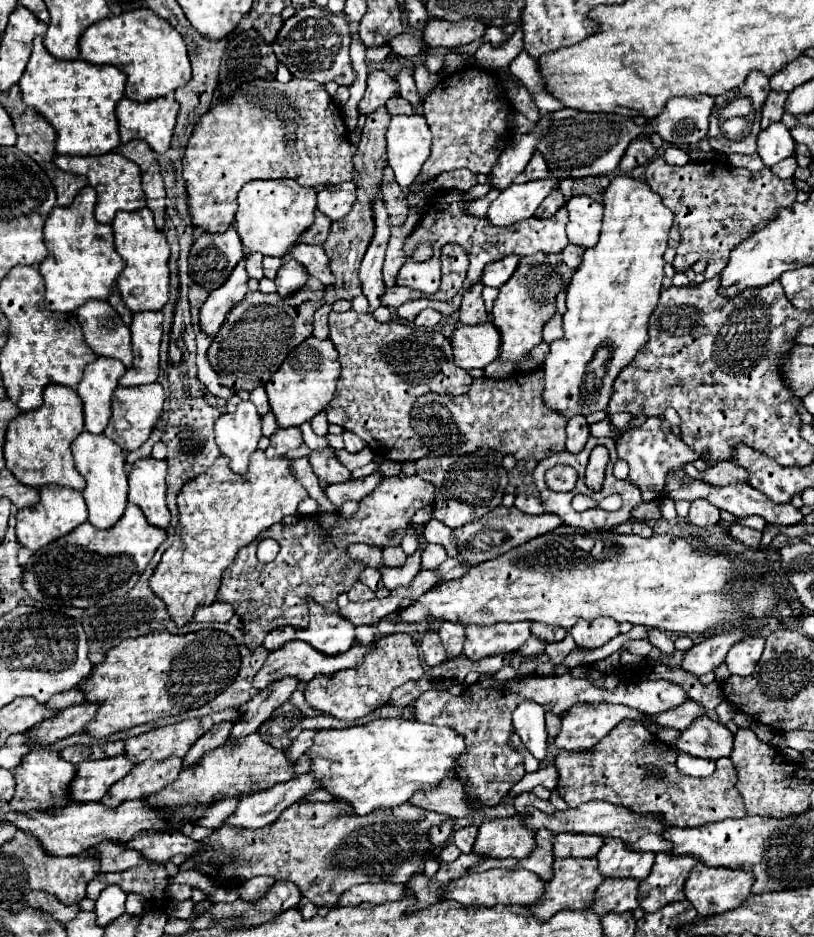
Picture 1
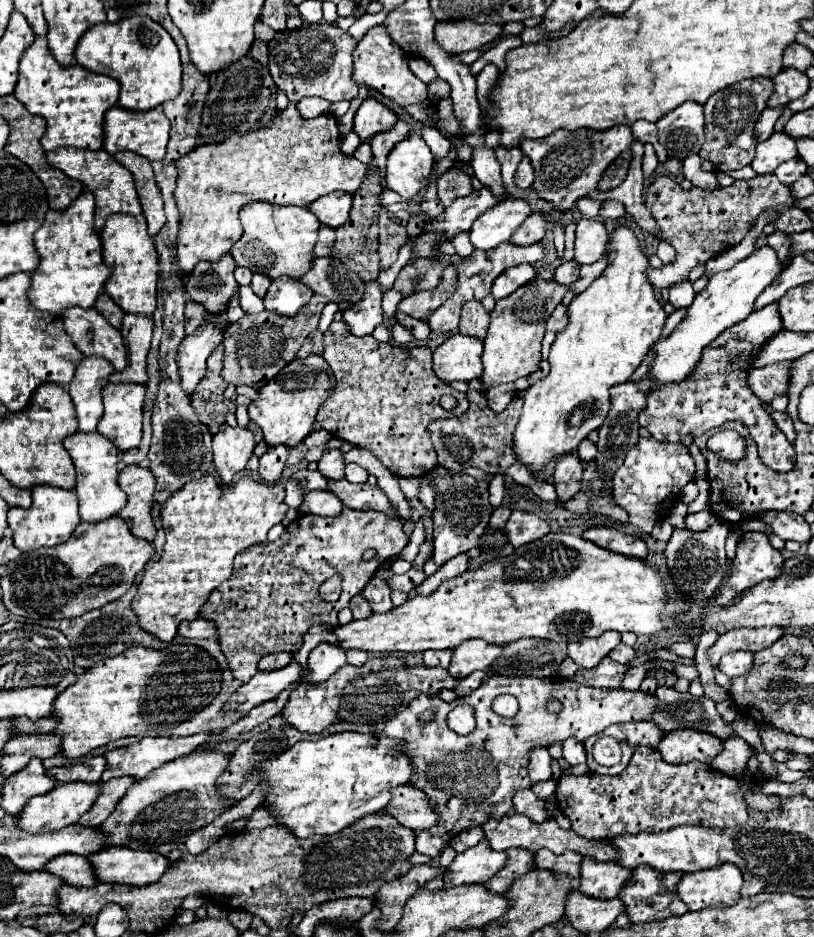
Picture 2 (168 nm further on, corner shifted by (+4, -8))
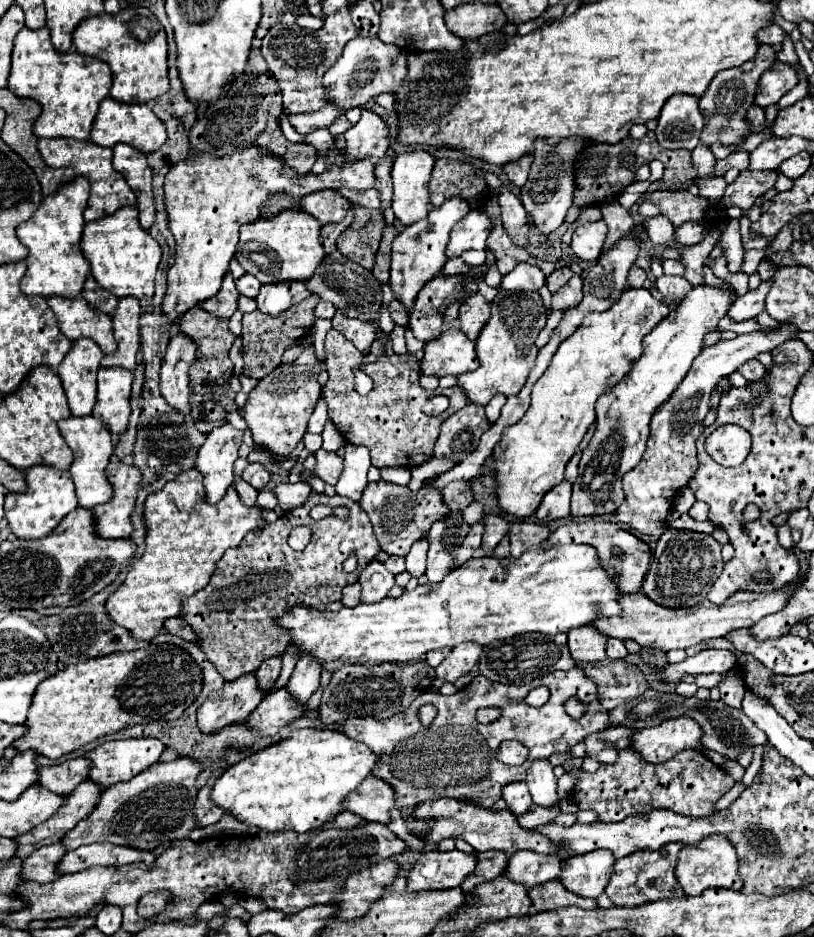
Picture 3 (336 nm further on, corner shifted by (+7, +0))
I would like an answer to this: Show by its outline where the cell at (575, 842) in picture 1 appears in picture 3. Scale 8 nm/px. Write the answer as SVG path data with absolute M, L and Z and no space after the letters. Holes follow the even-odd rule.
M522 850L510 856L506 866L506 876L526 884L528 888L554 880L560 874L560 860L554 854L538 854Z

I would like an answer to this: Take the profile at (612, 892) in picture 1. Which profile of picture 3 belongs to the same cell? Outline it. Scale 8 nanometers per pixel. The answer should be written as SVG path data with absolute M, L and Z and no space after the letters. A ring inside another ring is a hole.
M550 880L542 886L530 888L532 898L532 912L546 912L546 910L558 910L566 906L580 906L586 910L592 910L598 906L598 900L594 898L580 898L572 894L568 888L564 888L558 880Z

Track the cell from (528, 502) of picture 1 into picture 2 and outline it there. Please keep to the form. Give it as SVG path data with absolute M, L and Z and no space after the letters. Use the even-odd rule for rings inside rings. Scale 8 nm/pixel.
M515 510L505 526L505 534L507 534L507 540L515 548L519 548L523 544L535 542L535 540L543 538L545 534L549 534L549 524L545 520L541 520L537 514Z

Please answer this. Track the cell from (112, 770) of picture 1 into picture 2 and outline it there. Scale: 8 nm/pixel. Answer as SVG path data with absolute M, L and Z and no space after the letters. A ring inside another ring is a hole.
M99 782L97 784L57 784L51 792L33 796L33 800L29 800L29 804L25 804L21 814L17 814L17 818L19 818L17 826L21 830L25 830L27 834L61 830L65 826L75 824L79 820L79 816L83 816L93 806L93 800L97 796L99 796Z

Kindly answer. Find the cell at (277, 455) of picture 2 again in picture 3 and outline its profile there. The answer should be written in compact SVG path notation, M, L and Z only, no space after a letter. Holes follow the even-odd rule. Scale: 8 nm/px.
M254 462L254 464L248 464L248 466L246 466L246 470L242 472L242 478L244 478L248 484L252 484L256 490L260 490L260 488L264 488L264 486L270 482L272 472L268 472L268 470L264 468L264 464Z

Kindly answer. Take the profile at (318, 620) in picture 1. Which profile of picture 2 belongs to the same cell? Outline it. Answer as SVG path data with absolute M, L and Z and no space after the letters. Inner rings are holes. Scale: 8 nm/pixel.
M319 644L307 660L307 676L303 682L319 684L327 680L331 674L335 674L345 664L345 652L337 648L335 644Z

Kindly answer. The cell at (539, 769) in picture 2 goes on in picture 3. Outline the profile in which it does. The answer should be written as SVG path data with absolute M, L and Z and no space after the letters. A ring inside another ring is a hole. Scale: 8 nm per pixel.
M536 760L526 776L526 784L534 798L534 804L552 806L558 802L556 794L556 776L552 772L552 764L548 760Z

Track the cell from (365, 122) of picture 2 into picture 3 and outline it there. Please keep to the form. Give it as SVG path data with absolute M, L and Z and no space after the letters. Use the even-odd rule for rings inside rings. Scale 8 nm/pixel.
M362 110L362 116L356 124L352 124L350 130L346 130L344 138L346 138L346 154L350 160L358 160L358 158L370 158L370 156L376 156L376 158L382 158L388 150L388 144L390 144L390 130L388 130L388 124L372 110Z

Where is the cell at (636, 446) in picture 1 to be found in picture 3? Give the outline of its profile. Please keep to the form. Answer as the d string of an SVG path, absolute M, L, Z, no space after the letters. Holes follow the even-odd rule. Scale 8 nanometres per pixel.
M778 324L776 328L750 332L750 334L738 334L732 340L722 340L714 346L706 346L698 358L694 360L690 372L680 382L680 386L674 390L670 400L656 412L656 418L652 418L650 424L650 438L646 452L636 468L626 472L622 478L624 488L624 502L616 510L618 522L638 530L640 534L650 536L662 536L668 528L666 516L670 508L674 506L674 496L680 488L688 484L688 480L696 474L698 458L696 458L696 438L702 430L702 420L708 414L708 400L722 376L730 376L736 372L744 362L758 358L762 352L772 352L778 344L784 344L786 340L792 340L798 336L798 328L794 324Z

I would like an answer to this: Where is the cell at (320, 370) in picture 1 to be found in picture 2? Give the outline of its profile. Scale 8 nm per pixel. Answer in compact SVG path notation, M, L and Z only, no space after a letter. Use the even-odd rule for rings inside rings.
M313 354L303 360L295 358L259 390L259 398L249 404L249 418L263 430L267 446L283 444L295 448L311 434L317 410L329 398L331 388L331 376L327 374L327 364L321 356Z

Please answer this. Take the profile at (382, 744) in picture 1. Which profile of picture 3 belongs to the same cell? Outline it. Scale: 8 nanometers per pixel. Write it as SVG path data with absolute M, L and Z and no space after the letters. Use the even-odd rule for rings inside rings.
M292 730L290 738L270 744L264 750L254 752L252 756L242 758L240 762L232 764L214 784L212 802L222 810L234 814L238 820L258 826L266 832L278 830L292 830L292 832L306 832L310 828L320 828L322 824L334 820L344 810L346 796L366 780L372 770L378 766L378 756L370 752L370 748L362 742L350 740L340 730Z

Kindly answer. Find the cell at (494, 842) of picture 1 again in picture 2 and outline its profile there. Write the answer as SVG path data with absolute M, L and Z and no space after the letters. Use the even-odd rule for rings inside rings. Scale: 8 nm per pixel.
M483 840L457 854L453 864L445 870L443 882L445 888L463 886L463 884L485 884L505 866L505 852L493 852Z

